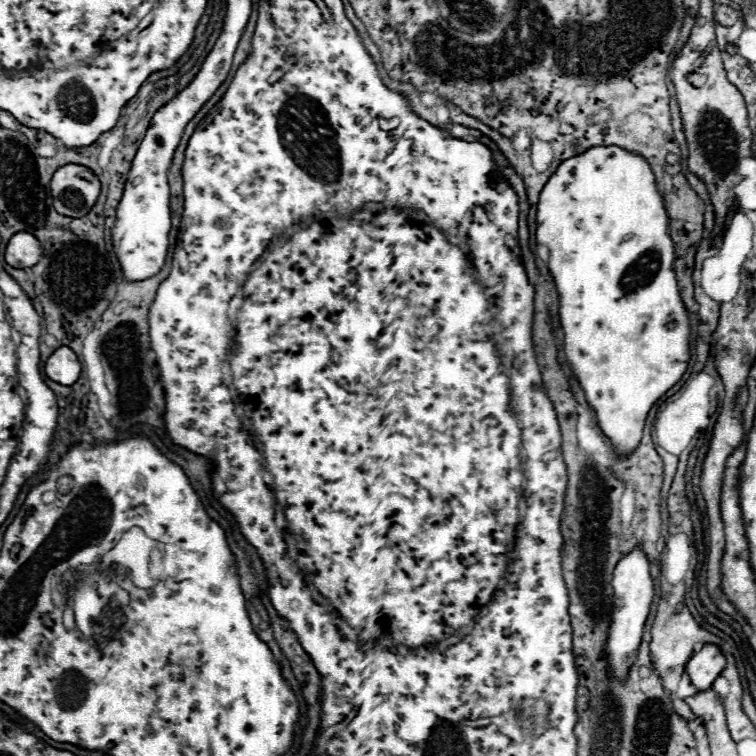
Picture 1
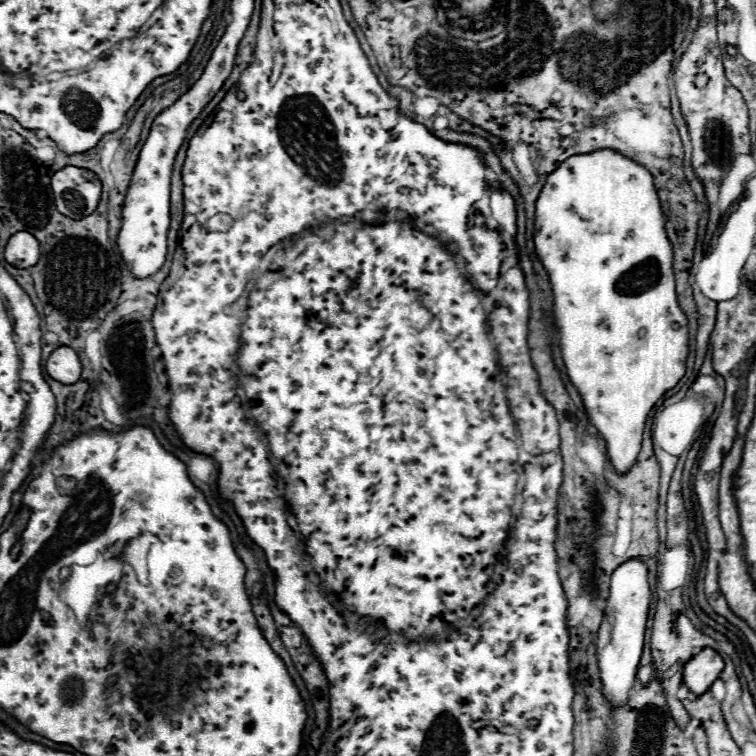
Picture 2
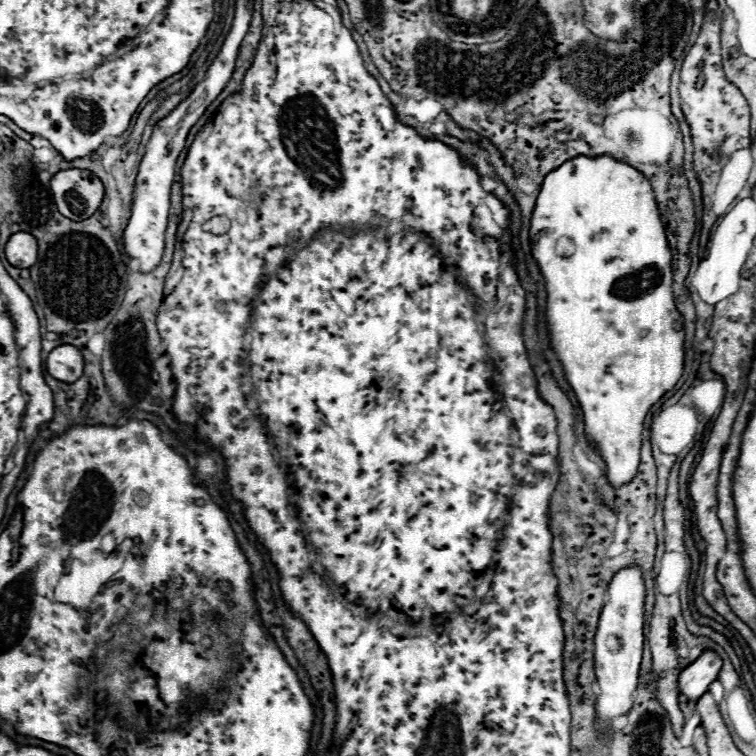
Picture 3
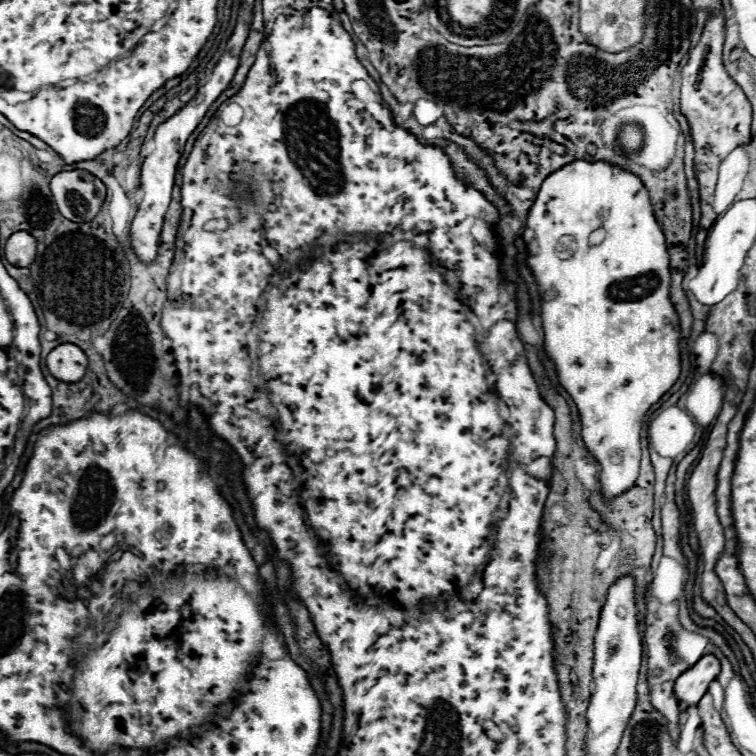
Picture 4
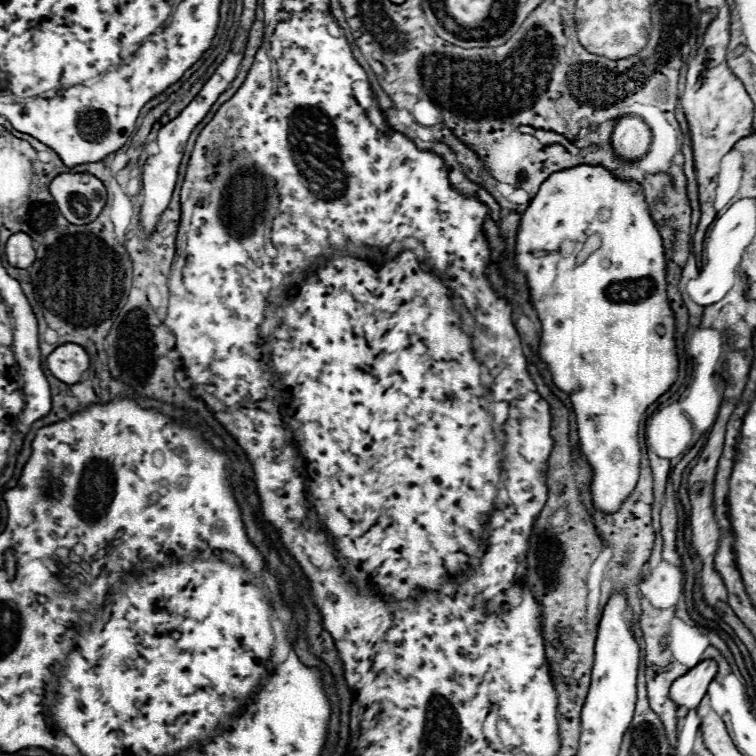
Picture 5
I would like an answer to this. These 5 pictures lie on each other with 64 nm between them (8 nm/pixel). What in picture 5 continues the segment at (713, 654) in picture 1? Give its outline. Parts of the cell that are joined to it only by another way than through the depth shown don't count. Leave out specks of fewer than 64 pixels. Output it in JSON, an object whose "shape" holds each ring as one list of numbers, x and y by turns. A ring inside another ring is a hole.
{"shape":[[704,660,696,664,688,674,680,676,672,686,670,686,670,698,678,708,694,710,698,708,700,700,706,696,708,684,714,680,718,672,718,664,714,660]]}

